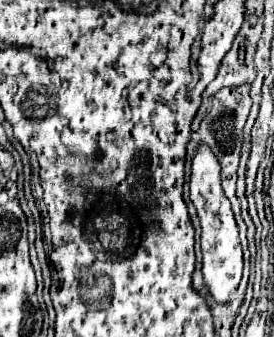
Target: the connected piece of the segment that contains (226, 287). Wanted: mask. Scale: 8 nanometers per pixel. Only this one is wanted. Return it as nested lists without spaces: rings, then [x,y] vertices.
[[[198,144],[192,156],[192,174],[190,174],[190,198],[196,206],[200,224],[202,224],[202,274],[210,298],[218,304],[226,304],[236,292],[242,278],[242,248],[238,240],[238,224],[234,220],[230,200],[220,186],[220,162],[210,150],[208,144]]]

